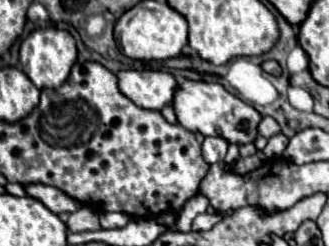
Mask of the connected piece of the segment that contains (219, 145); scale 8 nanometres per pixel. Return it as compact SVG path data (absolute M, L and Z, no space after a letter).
M206 137L202 143L202 157L208 165L214 165L214 163L220 163L224 159L226 149L228 149L228 145L224 143L224 139Z

